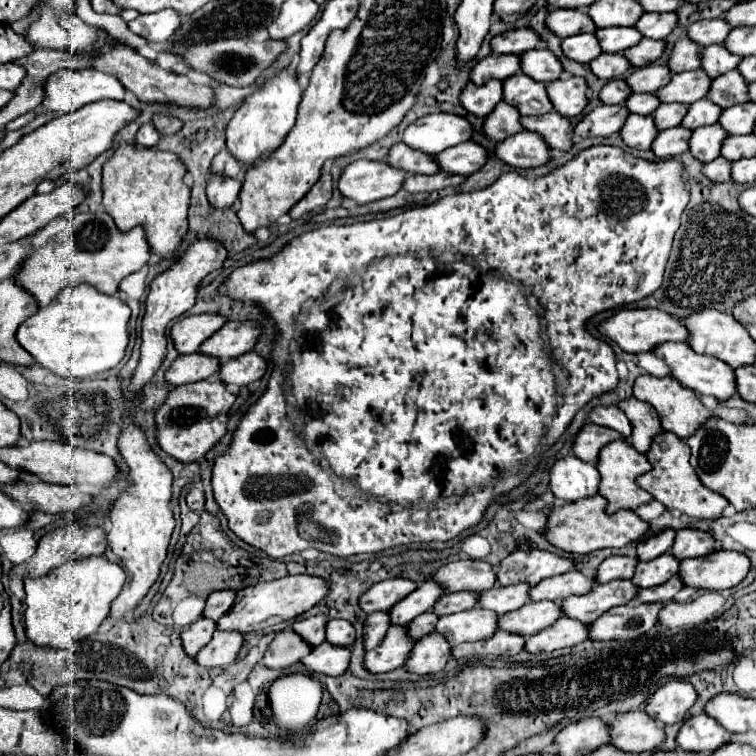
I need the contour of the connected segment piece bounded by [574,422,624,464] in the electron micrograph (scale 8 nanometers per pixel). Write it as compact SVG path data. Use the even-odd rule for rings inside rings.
M588 422L580 434L576 436L576 442L574 442L574 454L580 458L580 460L586 460L586 462L592 462L596 464L598 462L598 454L600 450L614 442L614 440L624 440L622 434L610 430L610 428L604 428L604 426L598 426L598 424L592 424Z

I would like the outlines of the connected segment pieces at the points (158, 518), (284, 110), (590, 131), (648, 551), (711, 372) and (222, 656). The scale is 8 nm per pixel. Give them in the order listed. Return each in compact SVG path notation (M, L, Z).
M124 426L120 444L118 444L126 464L130 468L130 482L132 486L124 490L110 514L110 532L108 532L108 548L104 556L118 564L124 574L126 582L122 594L114 600L110 610L110 618L122 620L126 612L134 610L142 598L148 594L152 584L158 580L160 566L166 560L170 536L174 530L174 518L170 510L170 494L172 494L172 474L166 466L158 460L158 456L146 446L146 436L136 426Z
M292 68L276 72L262 88L246 98L246 102L236 110L234 118L226 126L226 146L244 164L254 164L262 160L268 152L276 150L284 136L290 132L296 120L296 108L300 104L302 88L298 84L298 74Z
M600 104L598 108L594 108L592 112L588 112L586 116L580 118L574 132L582 138L586 138L586 136L604 136L606 138L624 126L628 114L630 112L622 104L618 104L618 106Z
M664 530L660 536L650 536L638 542L636 556L640 562L650 562L670 550L670 542L674 542L674 530Z
M666 342L662 346L658 346L654 350L654 354L658 358L662 358L670 368L672 368L672 376L686 388L698 392L698 394L710 394L718 400L728 400L736 394L736 376L734 376L734 368L730 368L730 364L714 358L714 356L702 356L696 354L686 342Z
M214 632L212 640L196 654L196 662L204 668L224 668L232 664L242 646L242 634Z

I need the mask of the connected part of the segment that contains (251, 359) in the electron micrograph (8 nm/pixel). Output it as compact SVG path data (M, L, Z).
M246 352L240 358L230 358L222 362L218 370L220 382L238 388L260 380L264 374L266 374L266 362L256 352Z

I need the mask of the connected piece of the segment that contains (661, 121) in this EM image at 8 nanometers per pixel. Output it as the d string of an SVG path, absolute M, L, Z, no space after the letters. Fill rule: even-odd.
M662 104L658 110L652 114L654 124L658 130L666 130L672 126L678 126L686 114L686 106L682 104Z

